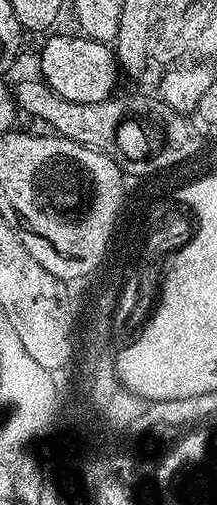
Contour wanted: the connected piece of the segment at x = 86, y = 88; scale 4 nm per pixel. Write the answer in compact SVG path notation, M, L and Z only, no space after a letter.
M84 35L76 36L44 38L46 41L41 49L40 80L47 82L51 91L63 95L63 99L71 99L71 103L99 103L110 100L114 96L113 88L117 85L117 77L119 78L119 66L114 50L104 41L93 41Z

